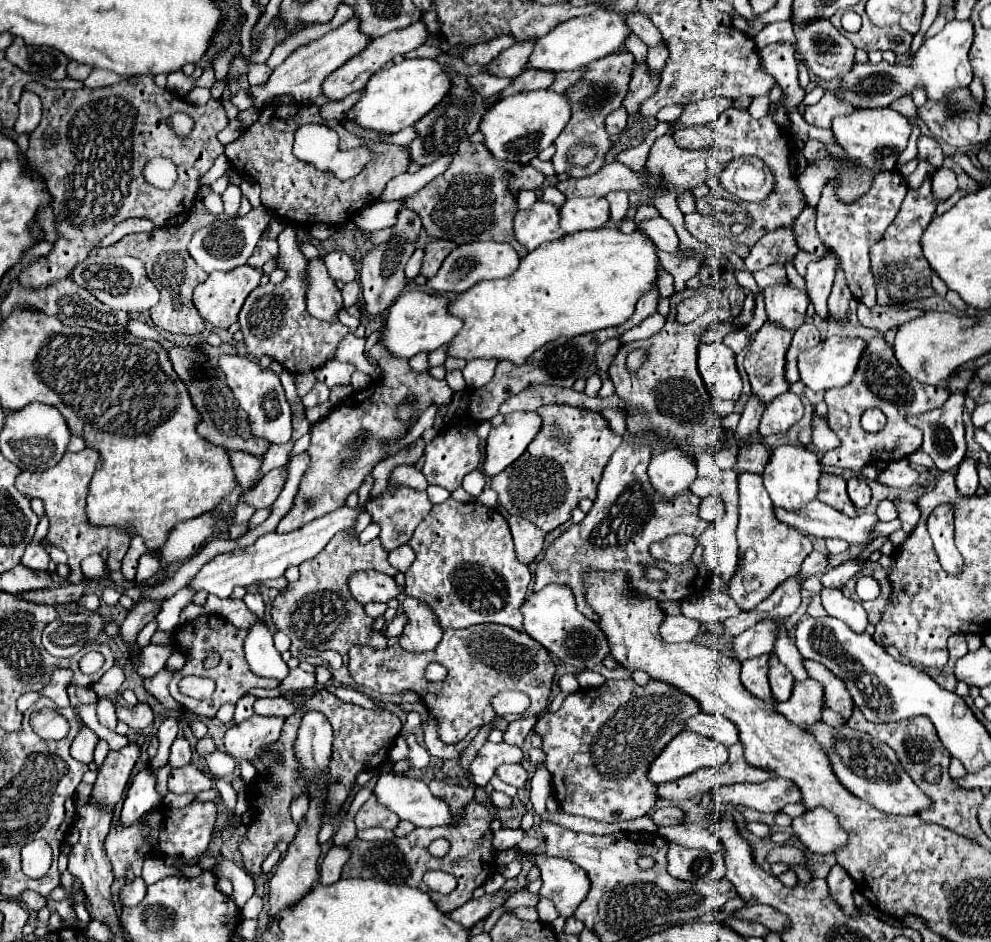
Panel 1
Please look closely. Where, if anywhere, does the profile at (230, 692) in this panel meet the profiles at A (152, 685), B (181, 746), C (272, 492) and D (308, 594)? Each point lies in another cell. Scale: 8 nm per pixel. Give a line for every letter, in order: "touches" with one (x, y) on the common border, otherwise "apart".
A: touches (168, 688)
B: apart
C: apart
D: apart

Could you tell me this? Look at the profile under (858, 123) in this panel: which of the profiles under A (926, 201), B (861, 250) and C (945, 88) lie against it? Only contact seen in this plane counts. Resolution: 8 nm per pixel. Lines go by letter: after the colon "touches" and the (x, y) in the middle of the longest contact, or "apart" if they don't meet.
A: apart
B: touches (863, 193)
C: touches (872, 108)

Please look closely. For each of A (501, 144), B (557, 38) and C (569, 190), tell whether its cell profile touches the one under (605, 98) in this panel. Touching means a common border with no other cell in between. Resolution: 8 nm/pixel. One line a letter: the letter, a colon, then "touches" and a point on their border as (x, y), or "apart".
A: touches (570, 116)
B: touches (603, 57)
C: touches (587, 176)

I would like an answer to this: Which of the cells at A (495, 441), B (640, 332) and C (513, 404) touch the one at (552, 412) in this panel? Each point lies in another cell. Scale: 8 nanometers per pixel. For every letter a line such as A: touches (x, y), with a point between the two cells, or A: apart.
A: touches (525, 449)
B: apart
C: touches (570, 405)

